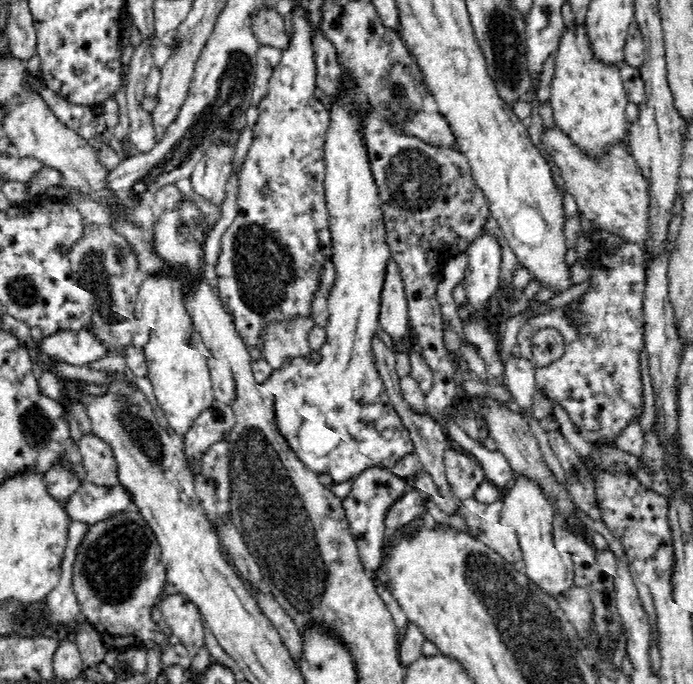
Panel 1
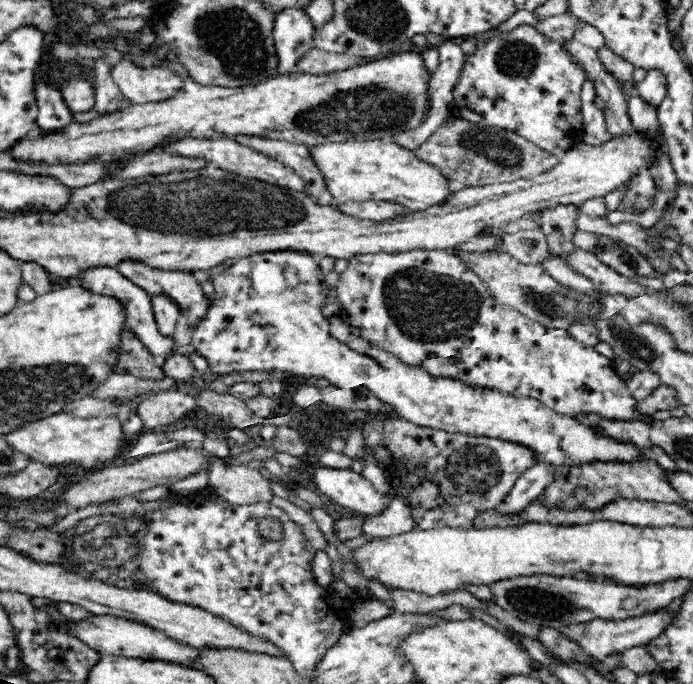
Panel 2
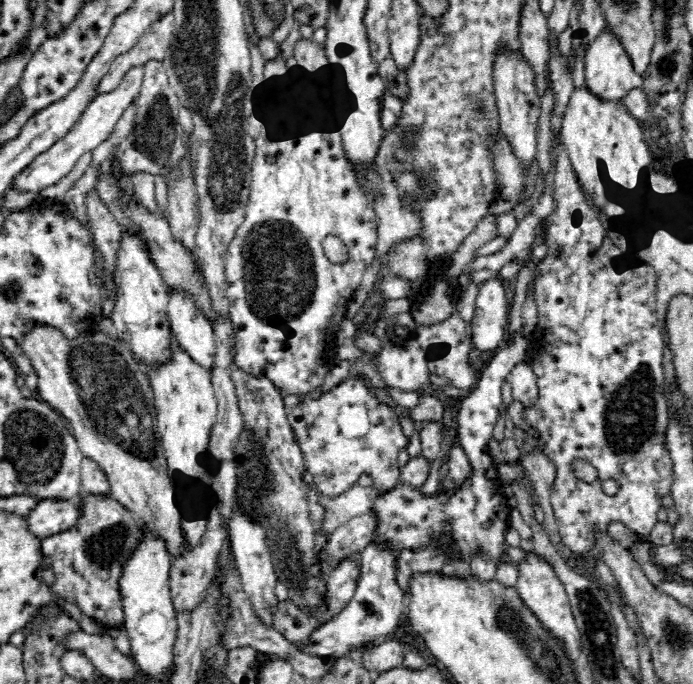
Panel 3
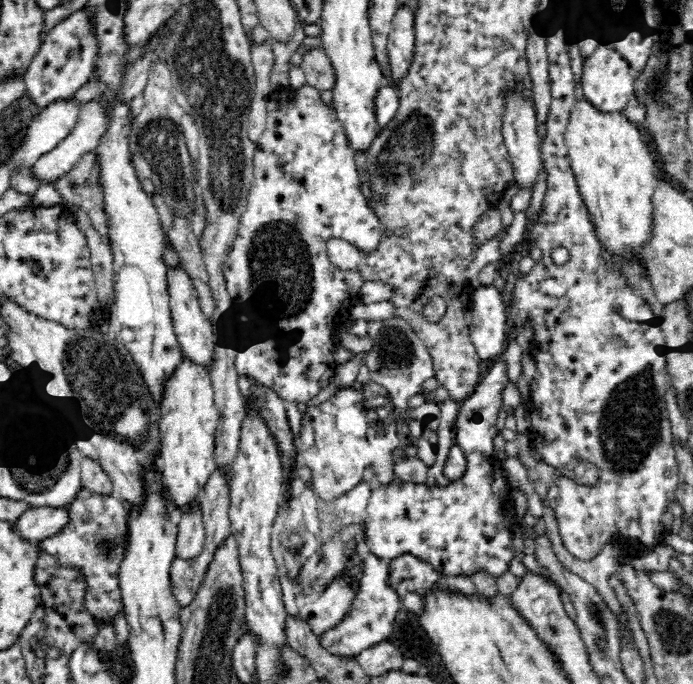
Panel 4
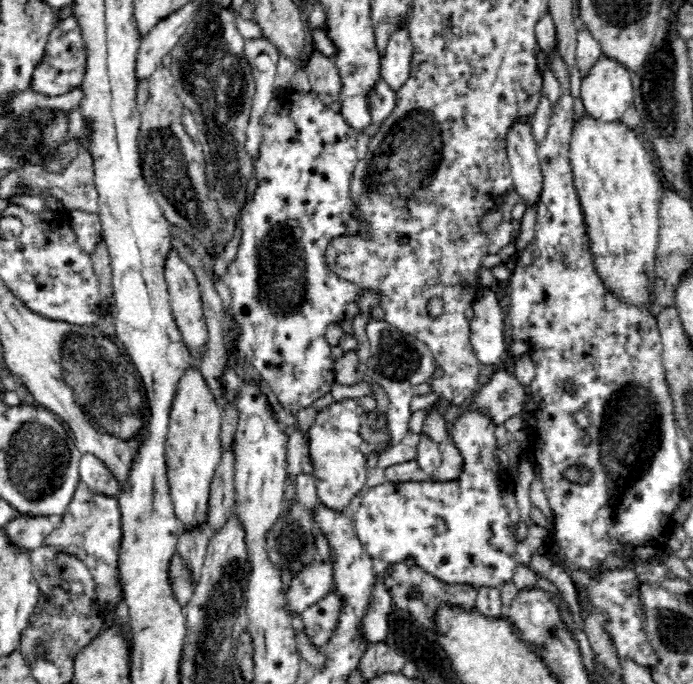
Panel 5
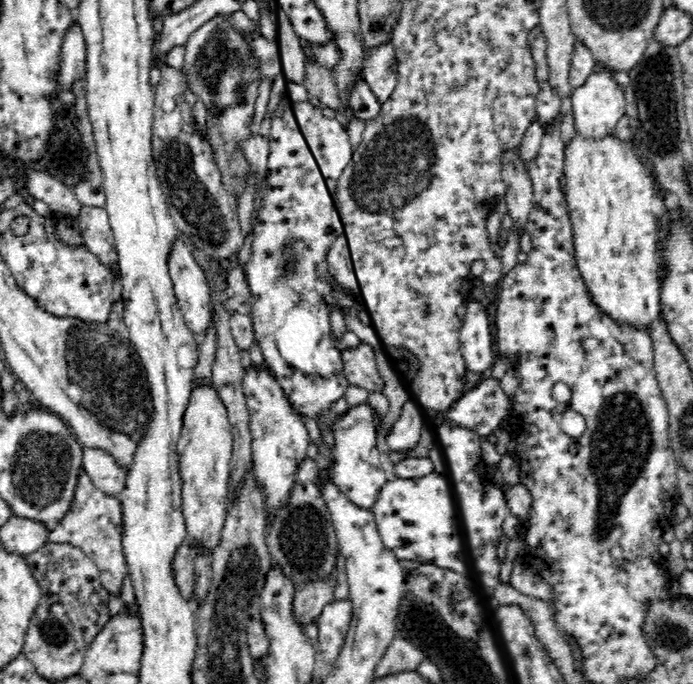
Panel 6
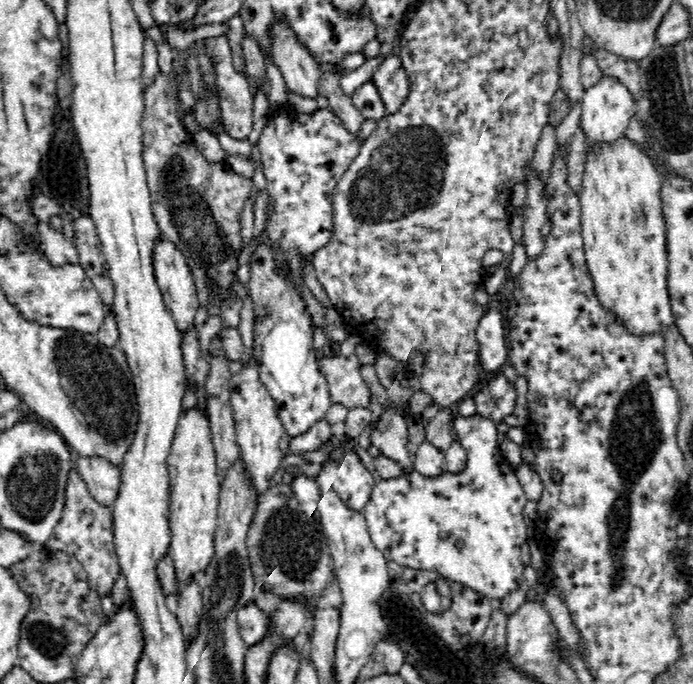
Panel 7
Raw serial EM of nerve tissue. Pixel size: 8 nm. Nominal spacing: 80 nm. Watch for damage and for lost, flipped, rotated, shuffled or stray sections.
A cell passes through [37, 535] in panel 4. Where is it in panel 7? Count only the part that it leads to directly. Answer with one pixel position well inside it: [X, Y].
[5, 548]

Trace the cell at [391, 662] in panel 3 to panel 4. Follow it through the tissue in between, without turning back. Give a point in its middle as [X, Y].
[384, 657]

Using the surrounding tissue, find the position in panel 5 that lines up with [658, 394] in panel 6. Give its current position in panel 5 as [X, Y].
[666, 391]

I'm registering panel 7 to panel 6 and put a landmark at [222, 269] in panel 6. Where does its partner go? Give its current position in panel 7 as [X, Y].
[214, 277]

